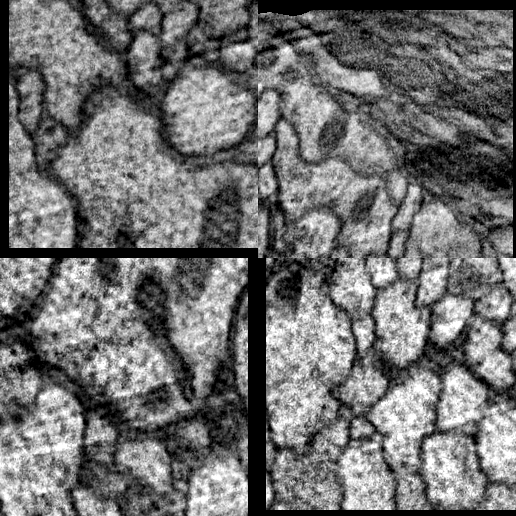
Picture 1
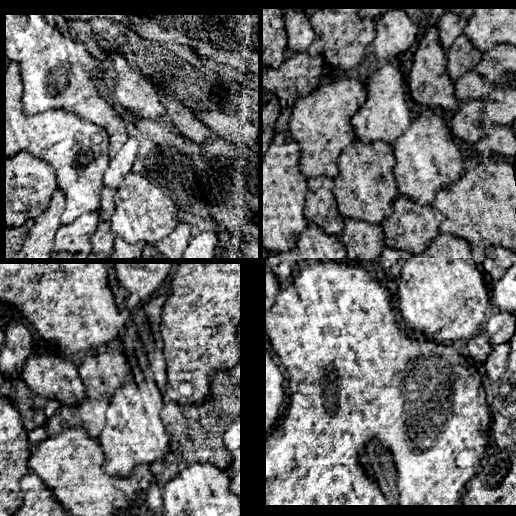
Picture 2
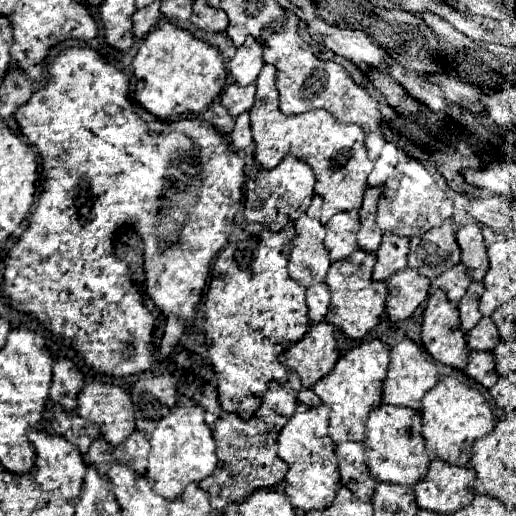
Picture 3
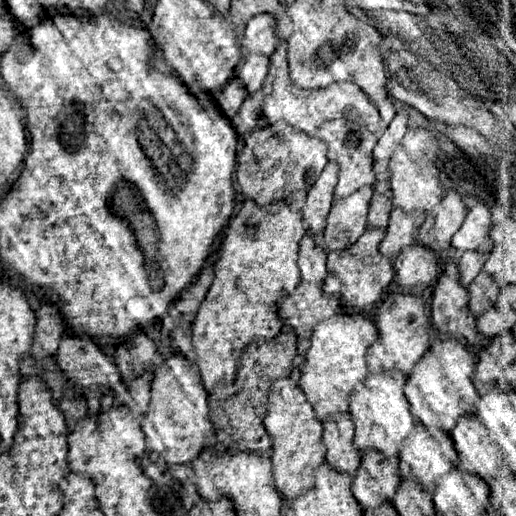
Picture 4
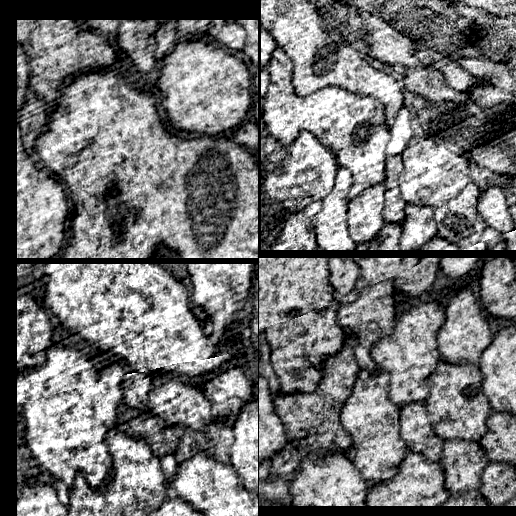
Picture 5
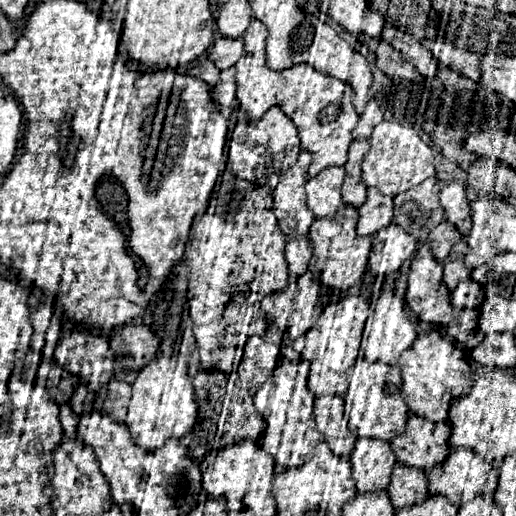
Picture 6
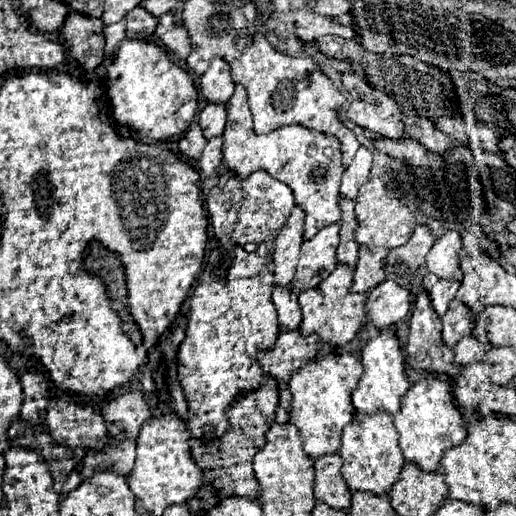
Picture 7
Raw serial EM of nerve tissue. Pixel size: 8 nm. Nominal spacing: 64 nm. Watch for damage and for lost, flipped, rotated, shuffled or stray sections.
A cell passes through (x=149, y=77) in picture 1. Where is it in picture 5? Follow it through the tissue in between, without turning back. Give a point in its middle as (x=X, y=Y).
(x=137, y=38)

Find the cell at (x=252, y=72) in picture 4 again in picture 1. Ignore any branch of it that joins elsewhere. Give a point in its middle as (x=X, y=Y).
(x=258, y=152)

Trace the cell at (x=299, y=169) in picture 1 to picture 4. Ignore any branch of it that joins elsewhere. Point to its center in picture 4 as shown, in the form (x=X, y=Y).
(x=347, y=120)

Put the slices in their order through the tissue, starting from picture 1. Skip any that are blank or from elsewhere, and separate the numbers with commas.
1, 3, 6, 5, 2, 7, 4

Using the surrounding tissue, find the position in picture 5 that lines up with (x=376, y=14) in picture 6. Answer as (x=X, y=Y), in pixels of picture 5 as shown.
(x=395, y=35)

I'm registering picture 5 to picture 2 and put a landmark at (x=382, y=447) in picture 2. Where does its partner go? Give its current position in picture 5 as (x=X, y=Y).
(x=171, y=242)

